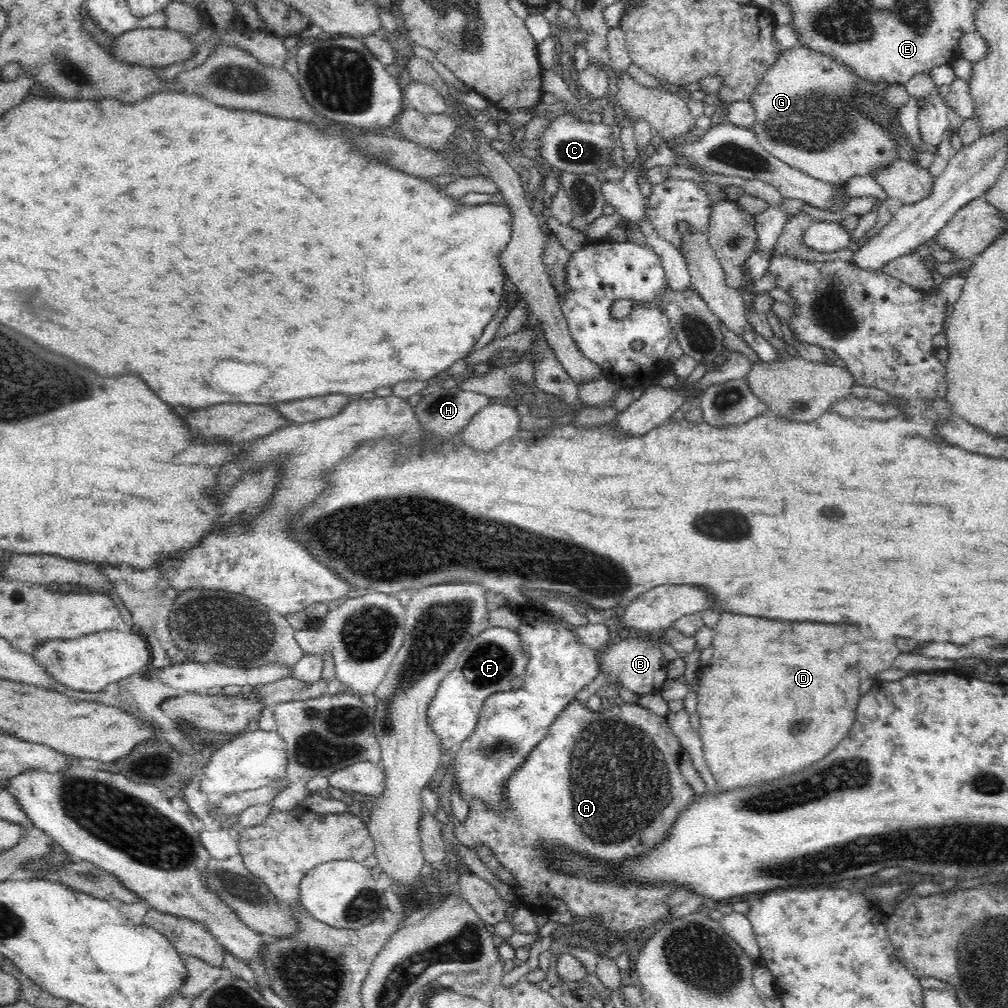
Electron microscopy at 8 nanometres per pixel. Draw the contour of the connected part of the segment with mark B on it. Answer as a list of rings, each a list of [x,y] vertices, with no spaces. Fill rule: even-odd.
[[[630,637],[620,640],[612,647],[602,650],[600,672],[607,671],[606,683],[621,682],[621,685],[636,694],[658,693],[667,679],[668,661],[664,659],[659,647],[660,639]]]

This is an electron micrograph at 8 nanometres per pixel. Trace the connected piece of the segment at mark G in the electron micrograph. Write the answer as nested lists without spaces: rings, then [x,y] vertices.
[[[799,44],[798,46],[794,46],[794,48],[790,48],[790,50],[783,52],[780,58],[770,68],[768,68],[768,70],[766,70],[762,83],[757,87],[752,98],[750,98],[750,101],[753,102],[752,105],[754,105],[754,110],[756,111],[756,118],[754,118],[754,123],[750,128],[752,128],[752,131],[756,133],[756,137],[758,137],[760,144],[763,145],[763,147],[772,154],[772,156],[780,159],[782,162],[785,162],[788,166],[812,176],[812,178],[832,183],[834,185],[842,185],[843,182],[846,182],[846,180],[852,178],[852,176],[873,176],[878,169],[893,163],[893,160],[896,160],[896,157],[898,157],[896,154],[897,146],[896,143],[894,143],[894,140],[898,138],[896,138],[896,135],[892,136],[892,133],[888,131],[888,127],[884,127],[883,125],[880,125],[880,123],[872,121],[872,119],[868,119],[868,117],[858,113],[861,112],[862,109],[855,108],[856,105],[853,97],[858,93],[874,94],[876,96],[881,96],[881,100],[887,102],[883,96],[888,86],[892,86],[892,84],[882,83],[882,81],[880,83],[866,83],[866,81],[858,79],[858,77],[856,77],[855,70],[851,70],[851,68],[845,66],[843,62],[840,62],[831,56],[826,56],[823,52],[818,52]]]

